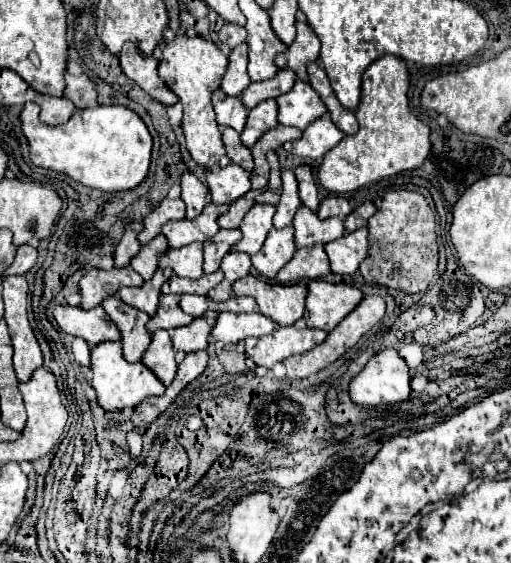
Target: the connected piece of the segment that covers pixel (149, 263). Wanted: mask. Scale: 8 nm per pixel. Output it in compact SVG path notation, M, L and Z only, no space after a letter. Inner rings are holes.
M160 233L156 239L152 239L152 243L144 245L144 247L140 249L140 255L136 255L136 259L132 259L130 267L132 267L138 275L142 275L144 281L150 281L150 279L154 277L156 269L158 269L158 259L160 259L168 249L170 249L170 247L168 247L168 241L166 241L166 237Z

